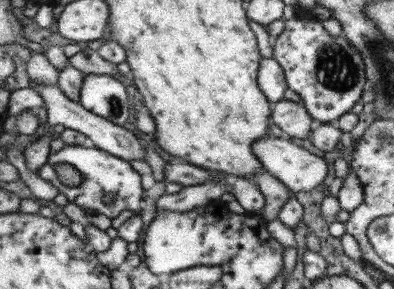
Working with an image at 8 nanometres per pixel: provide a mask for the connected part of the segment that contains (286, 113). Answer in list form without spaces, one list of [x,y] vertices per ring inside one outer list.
[[[286,98],[277,103],[271,102],[271,121],[292,140],[294,138],[309,139],[311,129],[316,124],[304,105]]]

